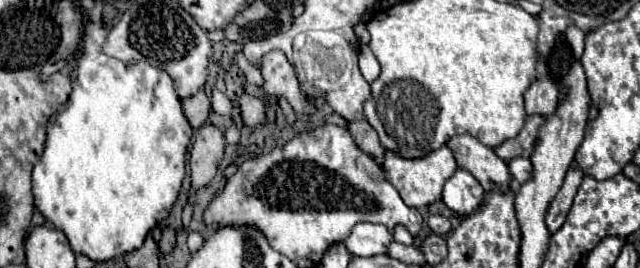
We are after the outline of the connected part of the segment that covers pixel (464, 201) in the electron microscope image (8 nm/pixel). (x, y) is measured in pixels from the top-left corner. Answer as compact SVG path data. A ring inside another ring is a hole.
M458 169L446 181L442 193L442 201L448 205L448 209L460 215L472 215L474 211L480 209L484 199L486 199L484 187L466 169Z

